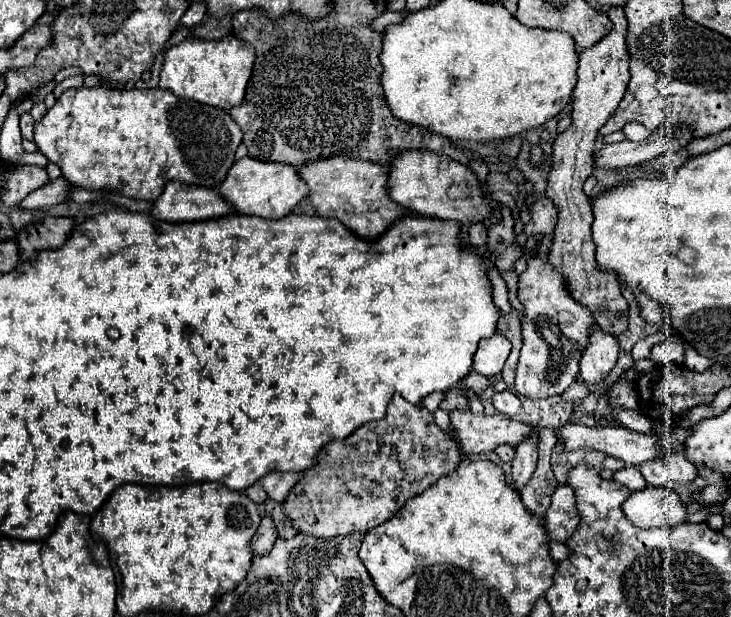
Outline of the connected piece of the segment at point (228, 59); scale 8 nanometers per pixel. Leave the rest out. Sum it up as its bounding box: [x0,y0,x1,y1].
[159,34,255,110]

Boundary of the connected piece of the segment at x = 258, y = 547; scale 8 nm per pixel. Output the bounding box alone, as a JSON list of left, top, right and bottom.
[251,516,277,556]

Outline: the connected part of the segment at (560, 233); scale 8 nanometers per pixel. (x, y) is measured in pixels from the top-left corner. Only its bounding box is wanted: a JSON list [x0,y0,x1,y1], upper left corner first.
[547,8,629,336]

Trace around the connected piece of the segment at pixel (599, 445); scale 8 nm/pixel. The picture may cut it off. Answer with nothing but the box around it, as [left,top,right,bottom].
[555,424,661,466]

